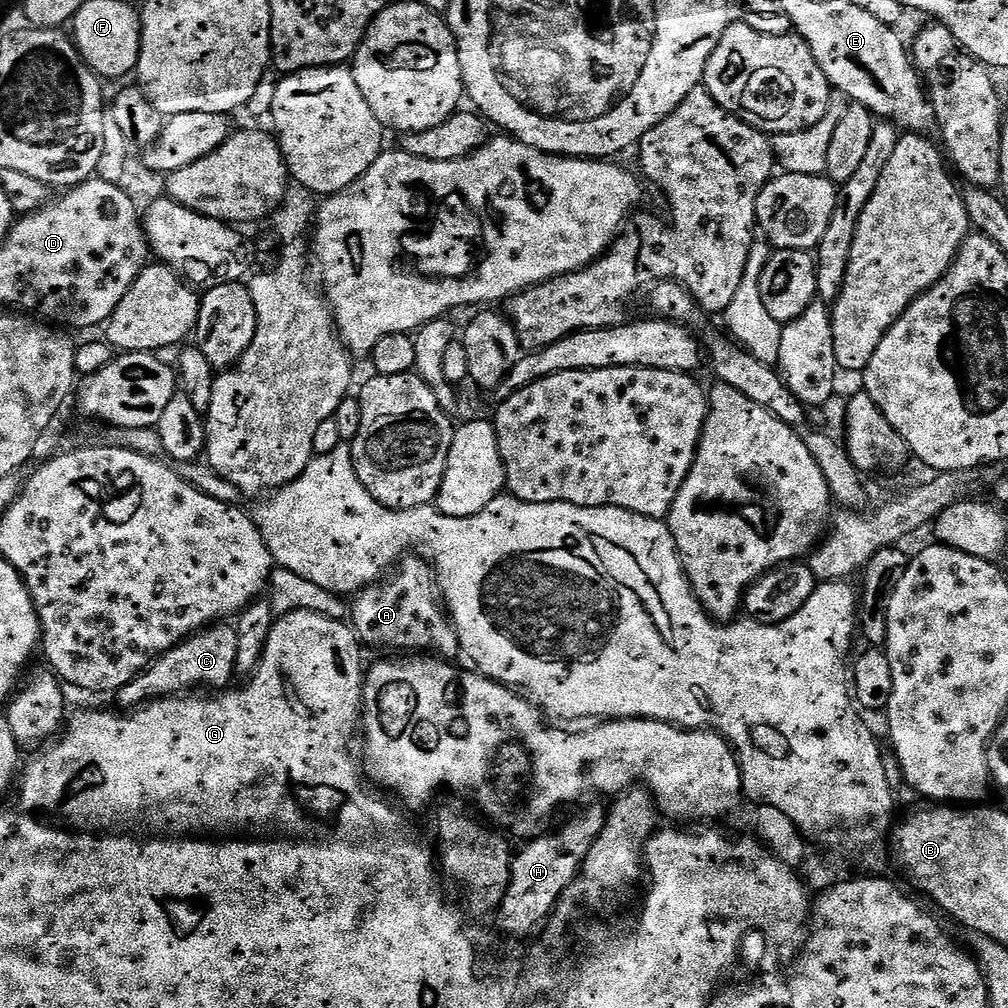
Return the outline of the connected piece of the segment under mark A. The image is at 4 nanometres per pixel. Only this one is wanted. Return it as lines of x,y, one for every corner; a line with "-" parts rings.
419,554
405,555
395,565
391,575
356,593
350,604
350,624
361,645
385,648
388,651
385,653
388,654
439,654
448,662
455,661
455,656
461,655
456,627
446,615
434,587
434,569
431,563

